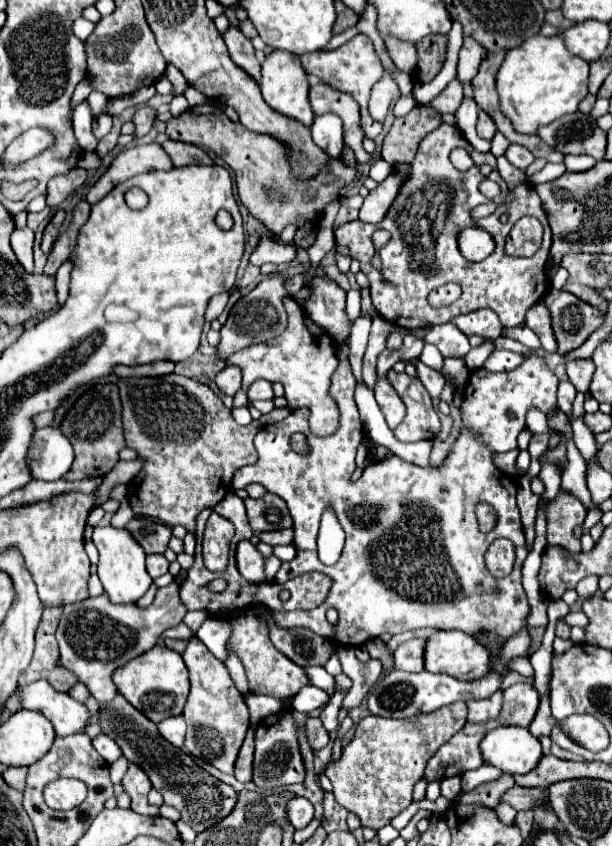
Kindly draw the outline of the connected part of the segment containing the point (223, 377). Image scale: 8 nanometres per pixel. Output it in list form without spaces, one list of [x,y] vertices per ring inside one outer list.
[[[227,366],[217,374],[215,382],[221,394],[235,396],[235,392],[241,388],[241,370],[237,366]]]

